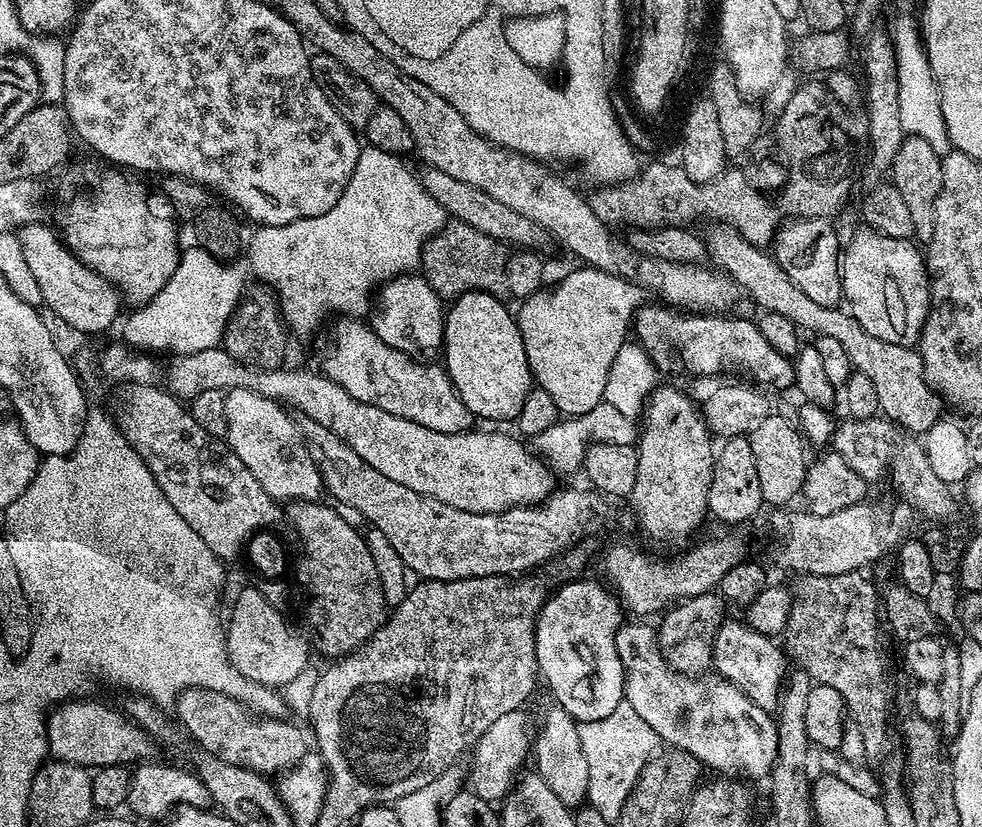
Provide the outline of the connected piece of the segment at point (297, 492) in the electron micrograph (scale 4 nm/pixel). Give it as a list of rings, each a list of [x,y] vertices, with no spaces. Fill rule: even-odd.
[[[231,388],[226,394],[224,415],[228,427],[226,443],[242,458],[242,466],[258,478],[258,486],[262,486],[264,493],[277,502],[319,501],[322,496],[320,467],[301,438],[297,421],[291,420],[283,410],[277,401],[262,398],[254,390]]]

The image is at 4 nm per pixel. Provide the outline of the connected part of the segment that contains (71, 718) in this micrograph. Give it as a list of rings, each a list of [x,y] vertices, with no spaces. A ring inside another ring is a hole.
[[[74,698],[57,705],[47,716],[49,753],[57,760],[97,770],[108,765],[130,766],[151,759],[156,742],[119,709]]]

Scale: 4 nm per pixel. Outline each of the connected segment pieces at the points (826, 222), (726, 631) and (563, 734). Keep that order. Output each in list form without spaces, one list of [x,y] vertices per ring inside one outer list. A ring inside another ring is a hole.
[[[792,218],[777,231],[774,257],[782,270],[802,294],[818,306],[835,308],[844,299],[842,290],[842,238],[836,234],[833,221],[828,218]]]
[[[732,618],[725,619],[720,625],[716,641],[712,644],[715,671],[738,690],[742,690],[742,694],[746,694],[746,698],[750,698],[754,706],[762,706],[762,710],[770,713],[775,713],[779,706],[780,689],[786,677],[784,660],[786,661],[785,649],[773,637],[758,634],[747,623],[740,621],[739,624]]]
[[[552,702],[549,705],[540,720],[540,729],[535,729],[534,739],[531,741],[531,755],[534,760],[536,756],[534,772],[542,778],[542,782],[546,782],[546,786],[550,786],[550,790],[554,790],[558,802],[576,810],[587,801],[589,781],[589,767],[582,752],[581,739],[578,738],[578,723],[559,704]]]

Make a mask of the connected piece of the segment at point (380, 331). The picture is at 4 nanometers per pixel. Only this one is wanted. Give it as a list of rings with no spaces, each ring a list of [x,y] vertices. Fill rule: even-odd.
[[[423,275],[396,276],[381,285],[378,300],[379,296],[385,308],[375,314],[370,327],[376,331],[378,338],[382,338],[382,342],[400,348],[404,346],[405,340],[406,343],[413,344],[424,352],[430,351],[431,348],[439,349],[443,345],[446,304]]]

